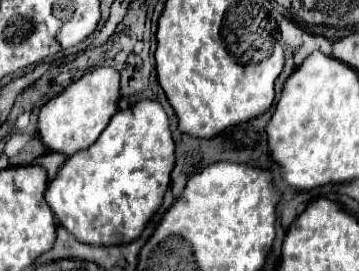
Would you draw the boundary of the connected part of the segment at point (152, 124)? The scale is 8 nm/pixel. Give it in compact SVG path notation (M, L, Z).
M141 100L127 110L113 114L113 120L99 136L93 148L77 152L67 158L57 178L49 182L45 200L51 206L59 222L83 244L111 246L127 244L141 236L143 228L151 216L161 208L165 192L171 182L171 172L175 168L175 144L171 138L171 128L163 106L155 100Z

